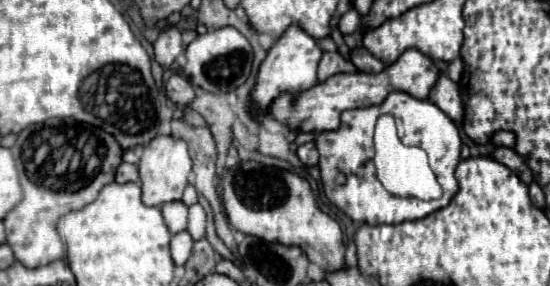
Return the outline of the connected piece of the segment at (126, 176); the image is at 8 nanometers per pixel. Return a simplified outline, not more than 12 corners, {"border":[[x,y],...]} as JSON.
{"border":[[122,163],[116,183],[136,183],[138,167]]}

